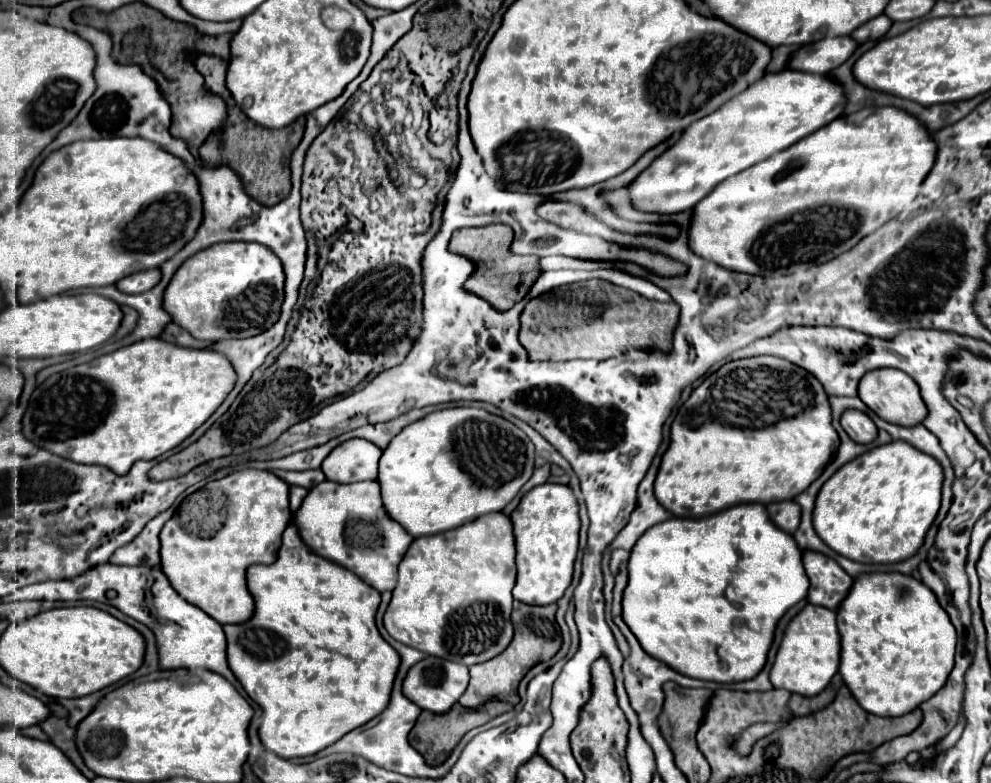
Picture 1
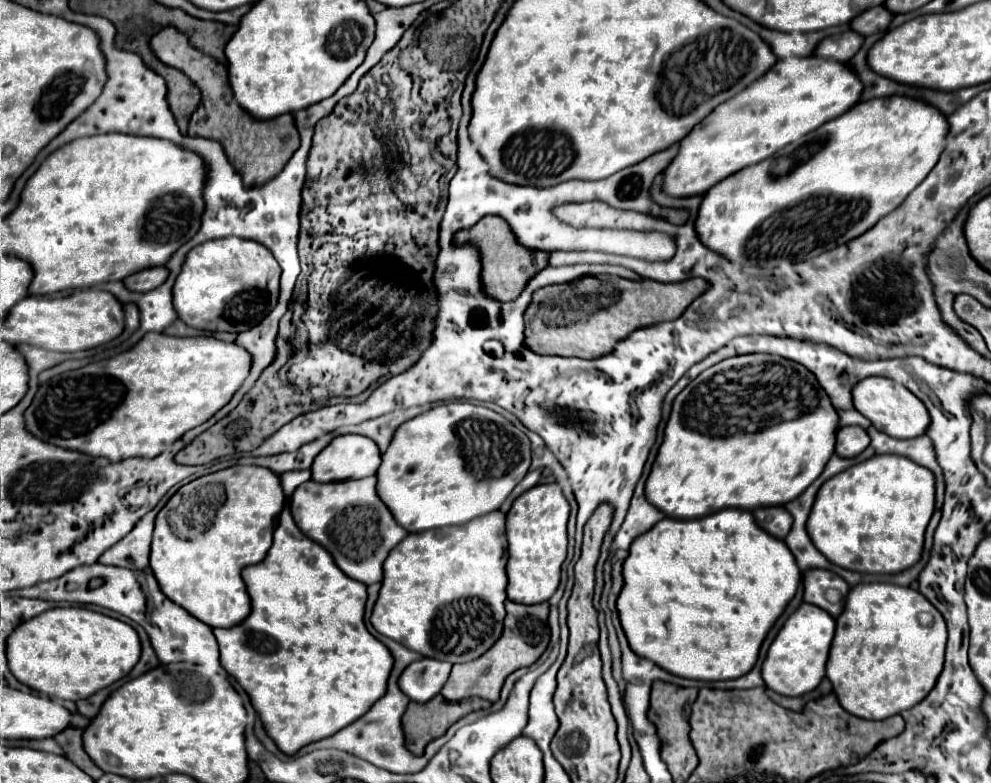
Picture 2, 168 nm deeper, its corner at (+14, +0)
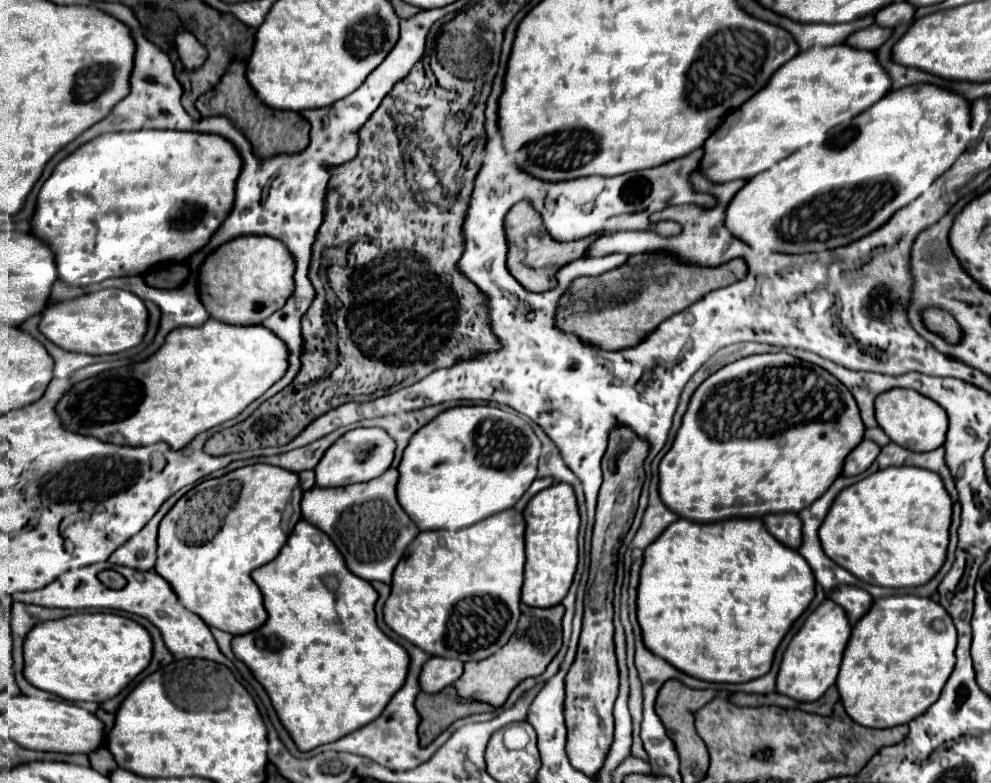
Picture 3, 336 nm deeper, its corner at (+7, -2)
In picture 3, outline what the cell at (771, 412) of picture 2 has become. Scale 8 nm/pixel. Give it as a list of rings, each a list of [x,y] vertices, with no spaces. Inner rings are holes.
[[[786,352],[746,356],[698,386],[676,440],[660,462],[660,498],[680,518],[702,524],[778,512],[798,514],[842,474],[844,460],[864,440],[864,430],[854,396],[824,368]]]

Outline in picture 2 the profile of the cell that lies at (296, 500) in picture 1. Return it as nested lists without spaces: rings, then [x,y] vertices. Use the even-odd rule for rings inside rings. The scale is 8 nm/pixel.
[[[285,504],[283,512],[279,514],[279,524],[275,528],[275,534],[273,534],[273,546],[269,548],[267,556],[255,564],[255,566],[247,566],[243,570],[243,582],[247,586],[247,594],[251,596],[251,614],[237,626],[233,628],[215,628],[215,638],[219,642],[219,652],[221,652],[221,666],[239,682],[239,686],[249,694],[251,698],[251,704],[253,708],[257,710],[261,722],[263,722],[263,728],[267,732],[267,736],[277,744],[277,748],[283,752],[283,754],[289,754],[293,756],[295,752],[299,752],[303,746],[311,744],[311,742],[317,742],[321,738],[327,738],[335,732],[339,732],[341,728],[349,726],[351,722],[355,722],[359,716],[363,716],[383,694],[385,694],[385,688],[387,688],[387,678],[389,678],[389,672],[393,668],[393,658],[391,658],[391,652],[387,650],[387,646],[383,646],[379,640],[375,640],[375,636],[369,634],[369,630],[365,628],[363,624],[363,612],[365,612],[365,600],[367,600],[367,588],[363,584],[359,584],[357,580],[351,580],[349,576],[345,576],[333,562],[333,558],[329,556],[329,552],[315,544],[313,540],[305,538],[301,534],[301,530],[297,528],[297,524],[293,522],[291,518],[291,512],[289,512],[289,504]]]

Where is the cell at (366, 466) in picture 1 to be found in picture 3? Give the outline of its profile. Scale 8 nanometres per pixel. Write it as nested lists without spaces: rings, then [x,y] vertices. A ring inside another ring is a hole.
[[[356,428],[340,436],[322,456],[322,460],[316,464],[316,486],[318,488],[338,488],[348,486],[356,482],[368,482],[376,476],[384,474],[388,466],[392,464],[396,450],[394,438],[382,430],[382,428]]]

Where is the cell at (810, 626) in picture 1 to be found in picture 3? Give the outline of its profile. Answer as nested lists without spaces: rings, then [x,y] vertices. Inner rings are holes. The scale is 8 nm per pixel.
[[[824,600],[804,622],[800,632],[792,638],[784,652],[780,664],[776,688],[780,694],[790,696],[798,702],[814,702],[826,694],[826,690],[836,682],[844,648],[848,644],[852,626],[846,618],[846,612],[840,604]]]

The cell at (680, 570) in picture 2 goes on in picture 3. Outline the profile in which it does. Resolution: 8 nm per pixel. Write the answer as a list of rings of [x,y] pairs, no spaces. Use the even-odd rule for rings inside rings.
[[[730,518],[714,524],[676,520],[648,550],[638,586],[638,622],[644,644],[678,670],[706,682],[740,684],[770,672],[774,652],[790,626],[814,598],[814,574],[808,562],[766,530],[762,518]]]

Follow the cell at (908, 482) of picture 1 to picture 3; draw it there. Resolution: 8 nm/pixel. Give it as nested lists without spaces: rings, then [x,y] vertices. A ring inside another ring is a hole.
[[[892,466],[838,494],[820,526],[820,540],[828,558],[856,578],[884,588],[914,588],[930,582],[946,562],[950,524],[952,498],[938,474]]]

